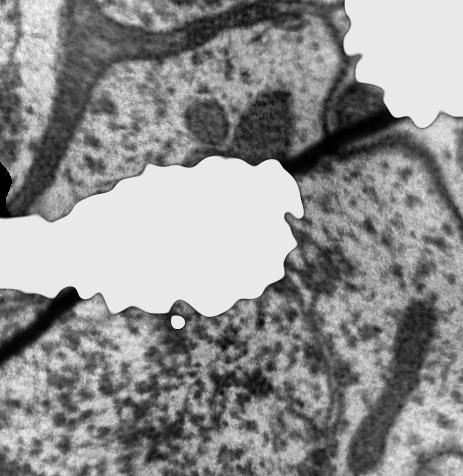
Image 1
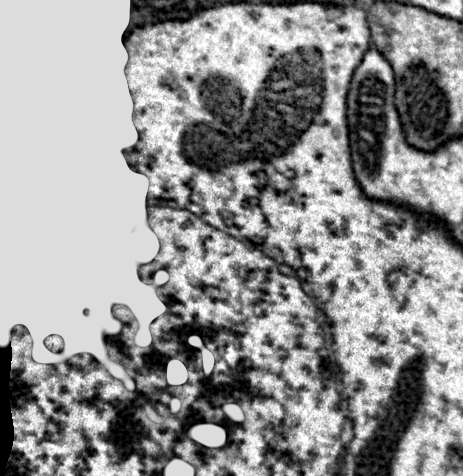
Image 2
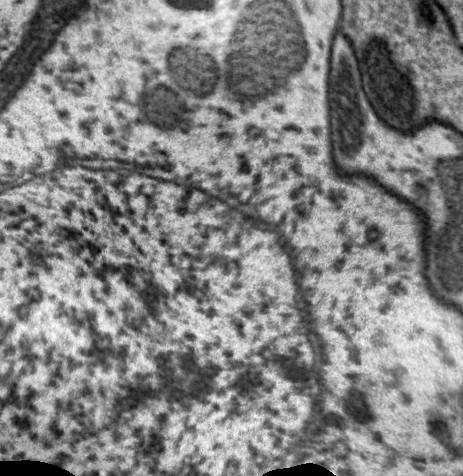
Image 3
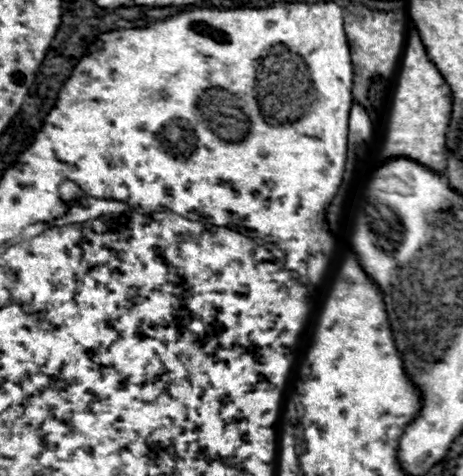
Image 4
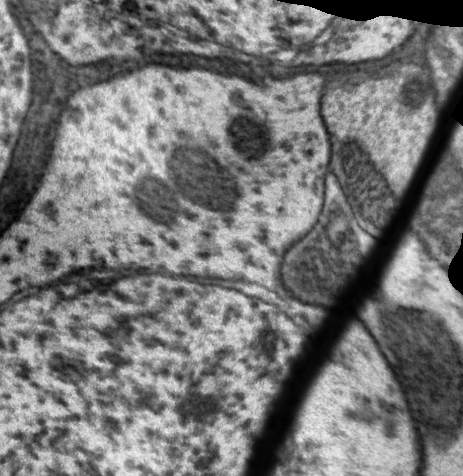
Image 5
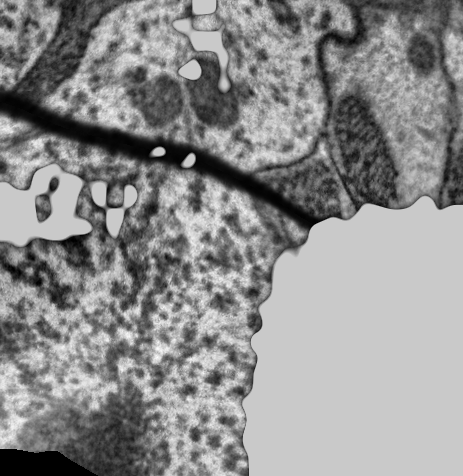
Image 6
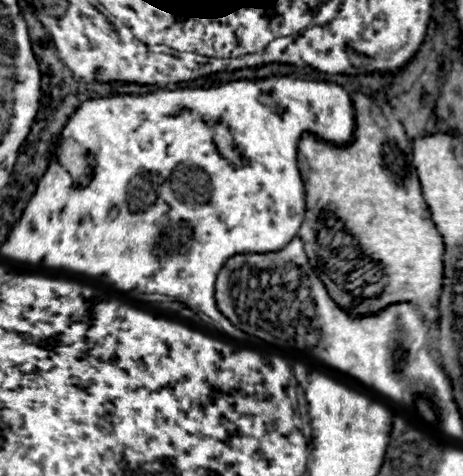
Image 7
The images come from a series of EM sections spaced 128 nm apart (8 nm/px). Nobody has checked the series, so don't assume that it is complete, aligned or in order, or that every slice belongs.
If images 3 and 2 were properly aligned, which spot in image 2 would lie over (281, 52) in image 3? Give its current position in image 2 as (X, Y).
(309, 103)

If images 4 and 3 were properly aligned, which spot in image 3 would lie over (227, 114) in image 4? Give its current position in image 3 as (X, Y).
(211, 79)

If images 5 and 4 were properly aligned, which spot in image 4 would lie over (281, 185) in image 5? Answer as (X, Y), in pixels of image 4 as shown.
(307, 134)

